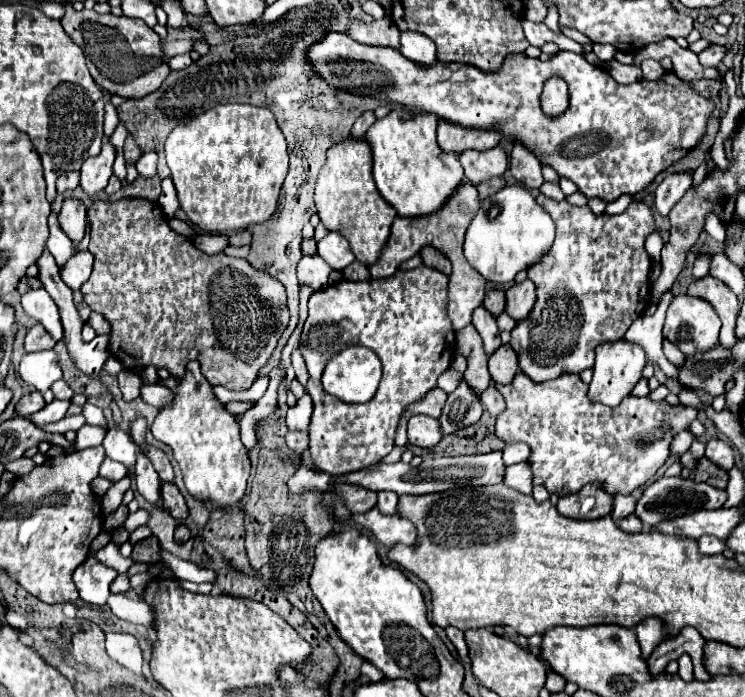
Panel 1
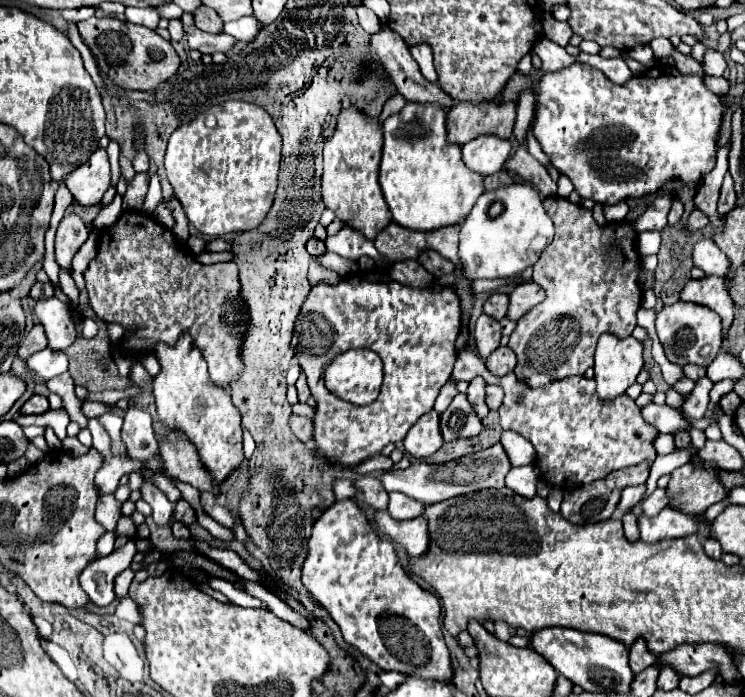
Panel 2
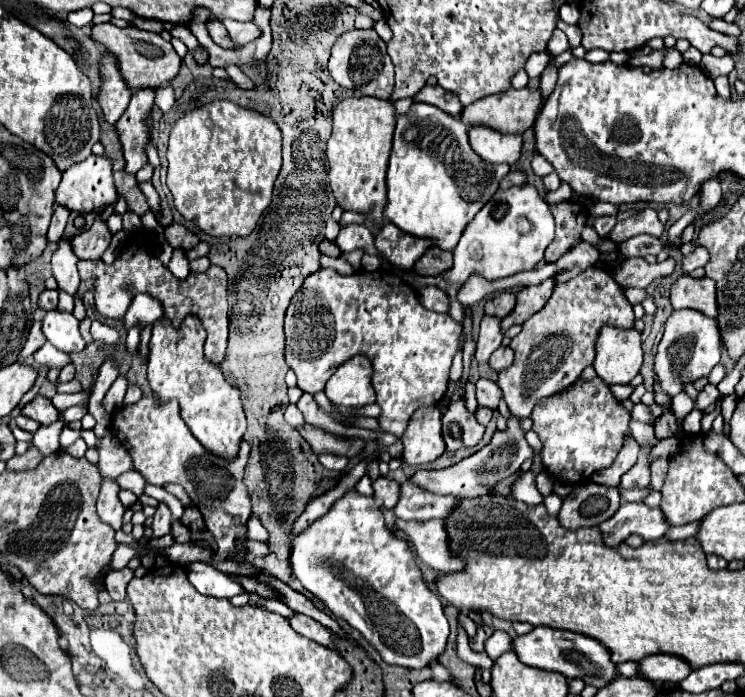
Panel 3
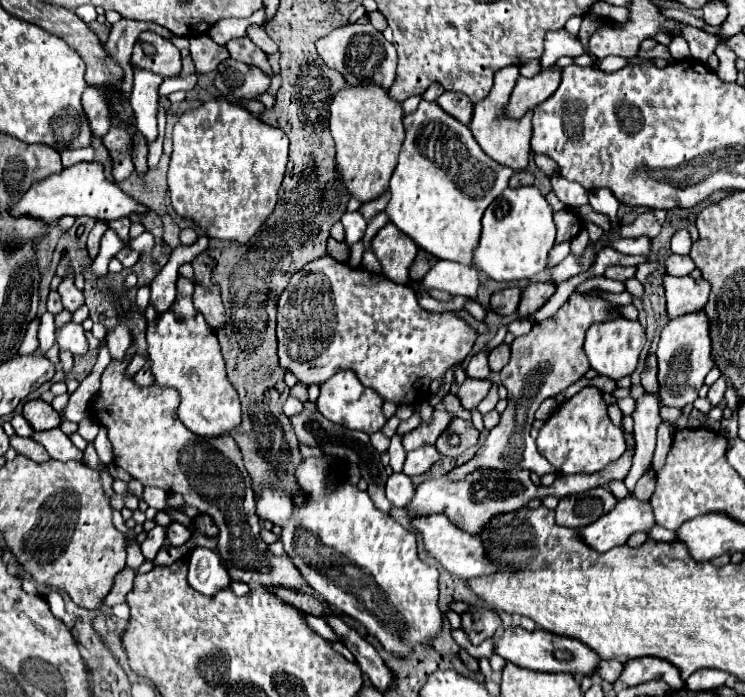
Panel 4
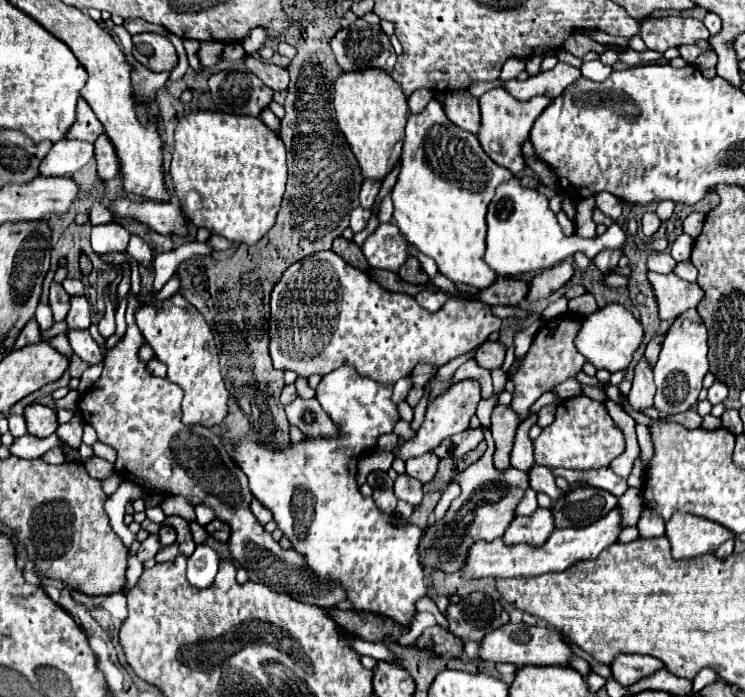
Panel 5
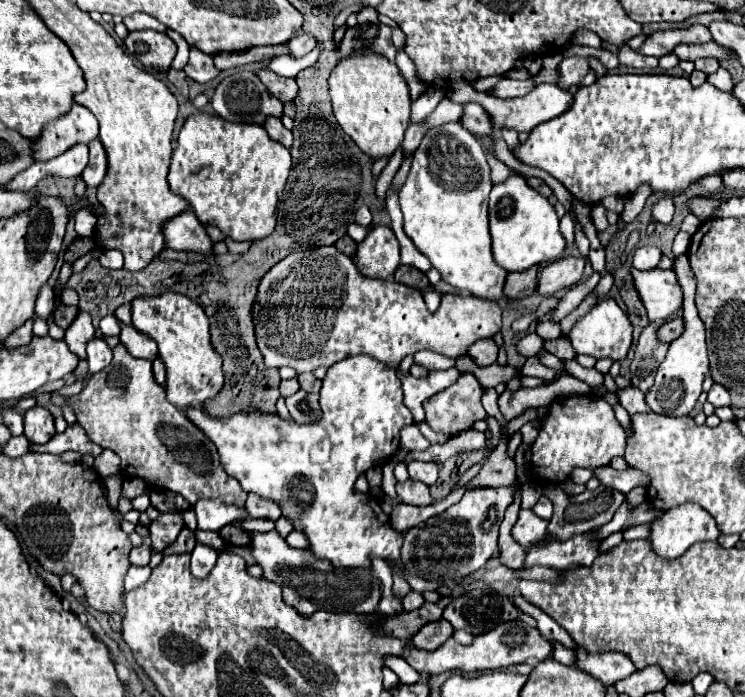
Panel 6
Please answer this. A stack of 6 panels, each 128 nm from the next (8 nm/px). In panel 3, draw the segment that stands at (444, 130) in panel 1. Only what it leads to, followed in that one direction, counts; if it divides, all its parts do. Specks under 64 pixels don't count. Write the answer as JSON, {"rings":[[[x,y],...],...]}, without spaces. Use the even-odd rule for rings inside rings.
{"rings":[[[506,90],[494,96],[486,96],[476,104],[470,104],[462,112],[462,122],[490,126],[502,134],[522,134],[532,128],[542,104],[542,90]]]}

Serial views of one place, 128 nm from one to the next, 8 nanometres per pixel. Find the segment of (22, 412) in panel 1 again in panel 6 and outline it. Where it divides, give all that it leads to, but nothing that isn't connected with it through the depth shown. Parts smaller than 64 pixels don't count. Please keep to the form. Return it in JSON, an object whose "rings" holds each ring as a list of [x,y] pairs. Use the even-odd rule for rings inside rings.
{"rings":[[[34,406],[24,414],[24,434],[30,442],[36,444],[46,444],[54,434],[54,418],[52,414],[42,408],[42,406]]]}

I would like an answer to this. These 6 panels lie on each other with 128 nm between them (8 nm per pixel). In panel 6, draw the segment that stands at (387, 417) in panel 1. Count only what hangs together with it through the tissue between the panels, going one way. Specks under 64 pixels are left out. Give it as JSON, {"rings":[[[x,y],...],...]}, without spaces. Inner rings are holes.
{"rings":[[[334,246],[324,248],[308,248],[302,252],[294,252],[274,264],[274,268],[264,274],[258,284],[256,300],[252,304],[252,320],[256,332],[256,344],[264,356],[264,364],[268,368],[292,366],[298,374],[312,372],[318,366],[332,366],[346,356],[368,354],[388,366],[400,364],[400,360],[418,350],[434,350],[450,358],[458,358],[466,354],[466,350],[480,338],[492,338],[502,328],[502,308],[496,302],[476,298],[476,296],[460,296],[460,294],[444,294],[440,308],[432,314],[428,312],[420,290],[408,288],[394,280],[374,280],[364,278],[352,258],[336,250]]]}

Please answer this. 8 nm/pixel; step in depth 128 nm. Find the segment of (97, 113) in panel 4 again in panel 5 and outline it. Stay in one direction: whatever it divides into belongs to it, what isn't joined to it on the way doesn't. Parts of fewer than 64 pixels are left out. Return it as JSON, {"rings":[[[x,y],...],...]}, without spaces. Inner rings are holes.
{"rings":[[[80,98],[80,100],[78,100],[78,108],[76,108],[76,122],[74,122],[72,128],[68,130],[68,138],[94,142],[102,132],[104,132],[104,128],[102,128],[102,124],[98,122],[98,118],[94,116],[92,108]]]}

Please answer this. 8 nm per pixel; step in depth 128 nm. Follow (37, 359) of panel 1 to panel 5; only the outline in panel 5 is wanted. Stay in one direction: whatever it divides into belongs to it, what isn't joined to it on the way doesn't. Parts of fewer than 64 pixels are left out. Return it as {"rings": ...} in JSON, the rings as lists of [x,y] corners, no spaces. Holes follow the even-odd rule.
{"rings":[[[38,304],[34,318],[36,318],[40,330],[48,330],[48,328],[54,324],[54,320],[52,320],[52,310],[50,310],[48,304]]]}

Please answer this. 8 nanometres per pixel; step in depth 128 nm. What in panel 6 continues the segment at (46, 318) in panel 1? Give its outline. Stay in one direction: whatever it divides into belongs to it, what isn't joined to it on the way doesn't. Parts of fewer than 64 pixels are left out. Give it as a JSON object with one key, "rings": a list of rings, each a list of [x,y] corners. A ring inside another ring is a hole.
{"rings":[[[94,338],[92,342],[88,342],[86,346],[88,350],[88,364],[90,364],[90,374],[96,374],[100,372],[102,368],[106,368],[112,360],[112,348],[100,340],[100,338]]]}

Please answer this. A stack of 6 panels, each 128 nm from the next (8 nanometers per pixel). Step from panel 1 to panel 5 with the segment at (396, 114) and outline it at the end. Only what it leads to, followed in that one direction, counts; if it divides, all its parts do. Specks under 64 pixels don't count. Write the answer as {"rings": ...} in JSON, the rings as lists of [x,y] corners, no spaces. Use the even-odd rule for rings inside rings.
{"rings":[[[430,100],[430,104],[428,104],[420,114],[410,114],[410,116],[408,116],[406,140],[404,140],[404,148],[402,148],[402,170],[400,170],[398,182],[396,182],[394,190],[392,190],[394,222],[396,222],[396,226],[400,228],[400,234],[402,234],[418,252],[422,252],[422,254],[426,254],[426,256],[430,256],[430,258],[436,260],[438,270],[440,270],[446,278],[450,278],[450,280],[456,282],[456,284],[474,286],[474,288],[478,288],[478,290],[488,288],[490,284],[496,282],[496,274],[494,274],[494,272],[488,268],[488,264],[484,262],[484,250],[486,250],[486,208],[488,208],[488,204],[490,204],[490,200],[492,200],[492,196],[494,196],[494,190],[496,190],[504,180],[510,180],[510,178],[512,178],[512,174],[510,174],[506,168],[498,166],[496,162],[488,160],[488,156],[484,156],[484,150],[480,148],[480,142],[478,142],[478,138],[476,138],[474,134],[456,128],[456,124],[452,124],[452,122],[448,120],[448,116],[444,114],[442,106],[440,106],[436,100]]]}

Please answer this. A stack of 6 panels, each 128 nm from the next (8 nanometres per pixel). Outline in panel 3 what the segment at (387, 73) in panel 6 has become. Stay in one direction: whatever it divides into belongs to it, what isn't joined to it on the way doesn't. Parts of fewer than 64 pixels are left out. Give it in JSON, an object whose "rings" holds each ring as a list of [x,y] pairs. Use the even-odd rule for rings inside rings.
{"rings":[[[374,96],[344,98],[332,110],[332,138],[328,140],[328,178],[338,206],[354,210],[382,224],[386,204],[386,170],[392,150],[392,132],[396,128],[394,106]]]}

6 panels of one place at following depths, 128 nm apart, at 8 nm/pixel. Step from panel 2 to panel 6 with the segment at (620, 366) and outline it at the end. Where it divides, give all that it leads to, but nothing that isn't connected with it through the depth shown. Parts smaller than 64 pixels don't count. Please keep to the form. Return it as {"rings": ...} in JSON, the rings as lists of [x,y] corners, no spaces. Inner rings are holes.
{"rings":[[[606,298],[594,304],[592,310],[584,314],[580,320],[576,320],[576,324],[568,334],[568,340],[578,354],[588,354],[588,356],[594,356],[596,360],[612,358],[620,362],[626,358],[632,344],[632,324],[620,306],[612,298]]]}

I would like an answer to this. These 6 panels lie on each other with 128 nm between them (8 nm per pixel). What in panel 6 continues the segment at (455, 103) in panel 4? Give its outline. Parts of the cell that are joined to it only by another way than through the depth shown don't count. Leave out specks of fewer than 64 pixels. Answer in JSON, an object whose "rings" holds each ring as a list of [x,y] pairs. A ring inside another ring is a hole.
{"rings":[[[466,104],[462,126],[476,134],[476,136],[490,136],[492,134],[492,120],[488,120],[488,112],[480,108],[480,104]]]}

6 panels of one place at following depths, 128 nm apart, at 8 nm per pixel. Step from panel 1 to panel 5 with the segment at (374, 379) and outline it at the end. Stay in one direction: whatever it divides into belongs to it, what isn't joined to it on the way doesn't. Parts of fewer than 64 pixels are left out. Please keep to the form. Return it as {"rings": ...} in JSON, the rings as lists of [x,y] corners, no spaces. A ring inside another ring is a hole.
{"rings":[[[340,366],[322,378],[316,388],[316,398],[336,424],[336,436],[308,436],[302,442],[288,444],[286,448],[268,444],[260,446],[260,442],[240,438],[234,442],[232,460],[236,460],[242,472],[248,476],[248,488],[252,490],[254,498],[272,510],[278,528],[292,540],[292,548],[306,556],[308,566],[320,578],[330,578],[332,584],[342,584],[348,592],[348,600],[356,610],[388,616],[402,624],[402,628],[408,628],[416,616],[414,602],[428,594],[424,568],[420,566],[416,554],[422,532],[396,514],[384,514],[372,498],[362,496],[356,484],[358,460],[368,452],[374,452],[376,440],[382,434],[390,434],[394,424],[400,420],[398,406],[392,400],[392,388],[384,388],[384,384],[376,384],[376,380],[372,382],[366,376],[360,376],[352,366]]]}

